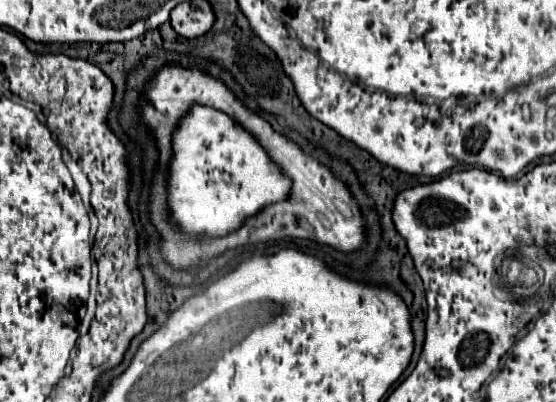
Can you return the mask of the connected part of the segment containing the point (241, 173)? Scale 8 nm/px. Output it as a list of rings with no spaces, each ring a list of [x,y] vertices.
[[[194,105],[192,111],[182,119],[180,129],[176,129],[172,137],[174,155],[170,161],[170,189],[168,201],[172,205],[172,219],[180,223],[192,235],[214,235],[222,237],[238,229],[246,217],[258,213],[262,207],[282,201],[288,197],[290,179],[280,173],[280,167],[272,163],[268,153],[256,143],[252,135],[248,135],[234,119],[230,119],[222,111],[214,111],[210,107]]]

